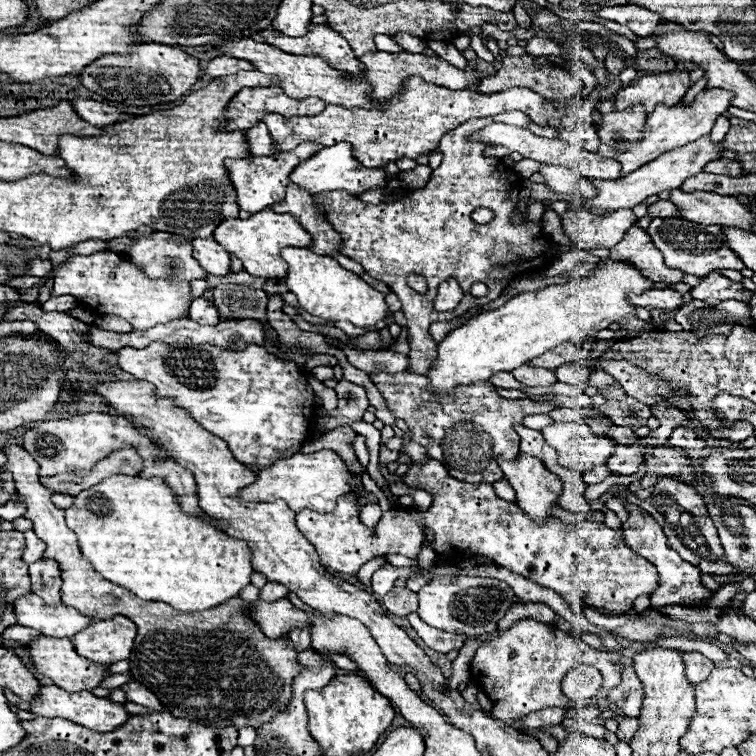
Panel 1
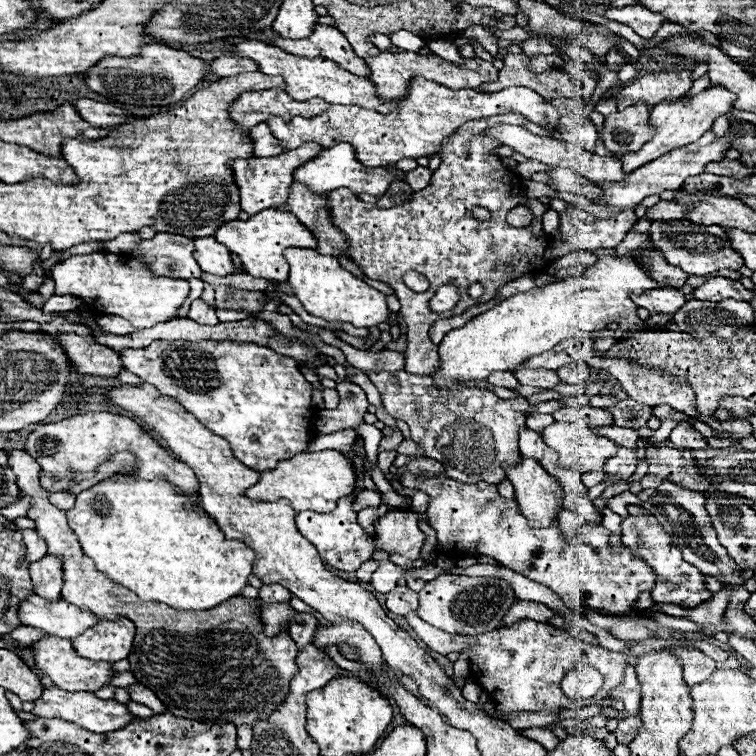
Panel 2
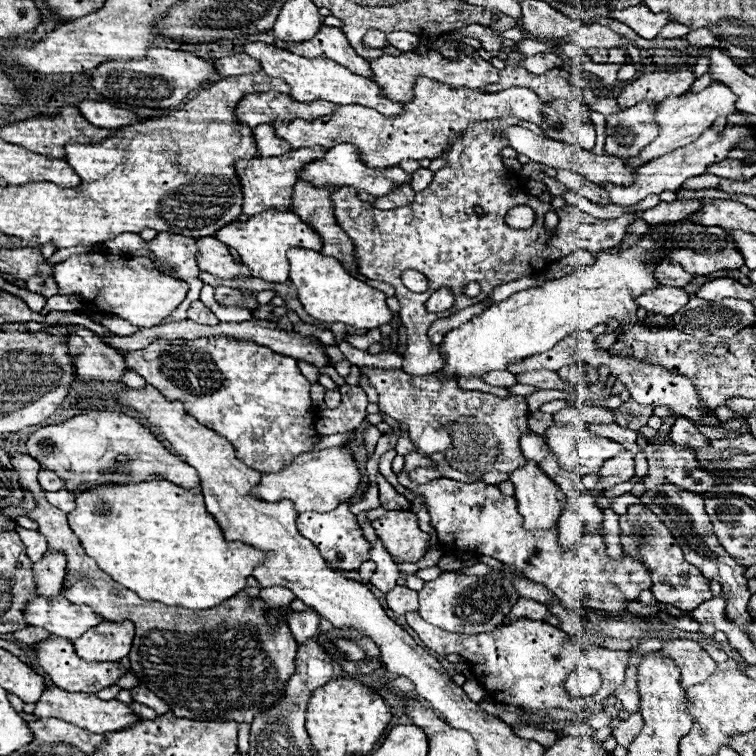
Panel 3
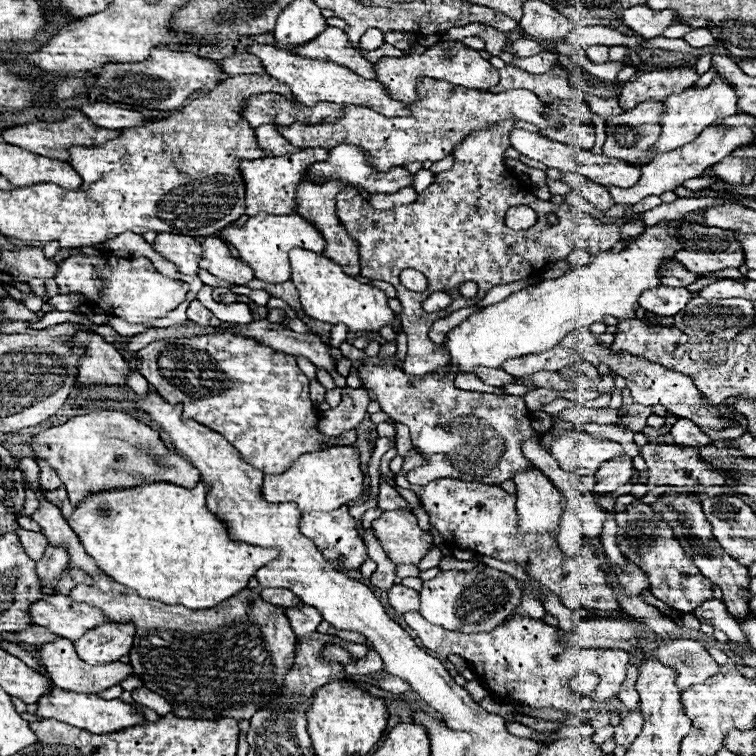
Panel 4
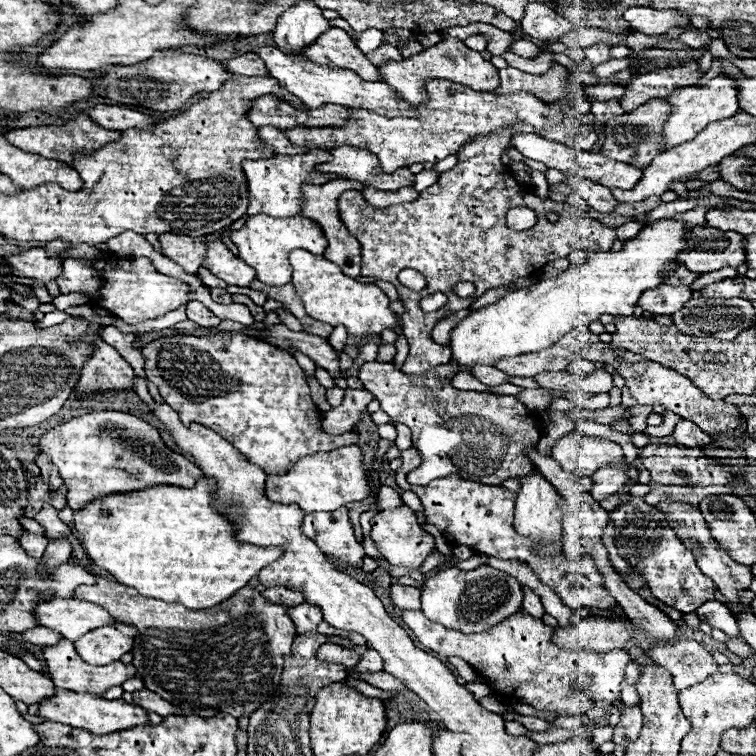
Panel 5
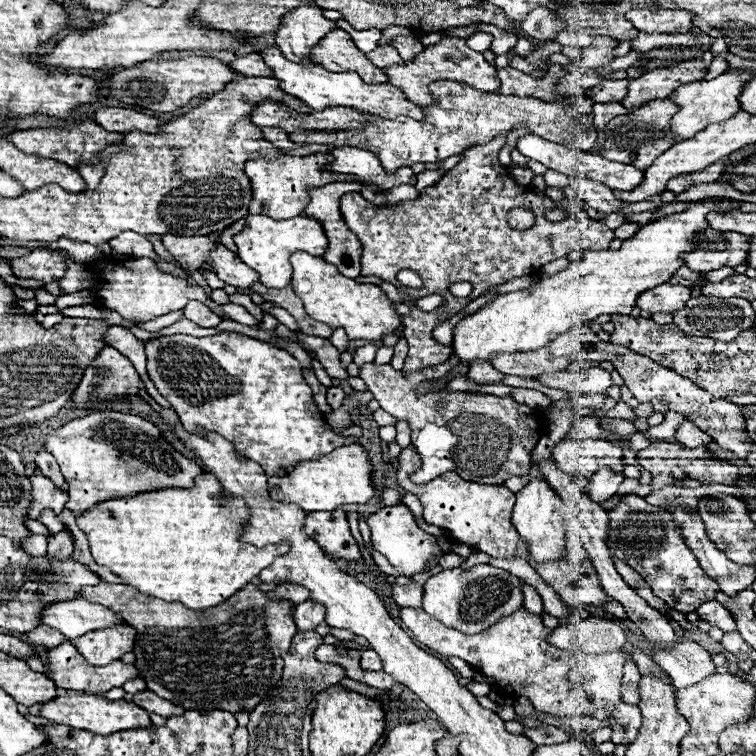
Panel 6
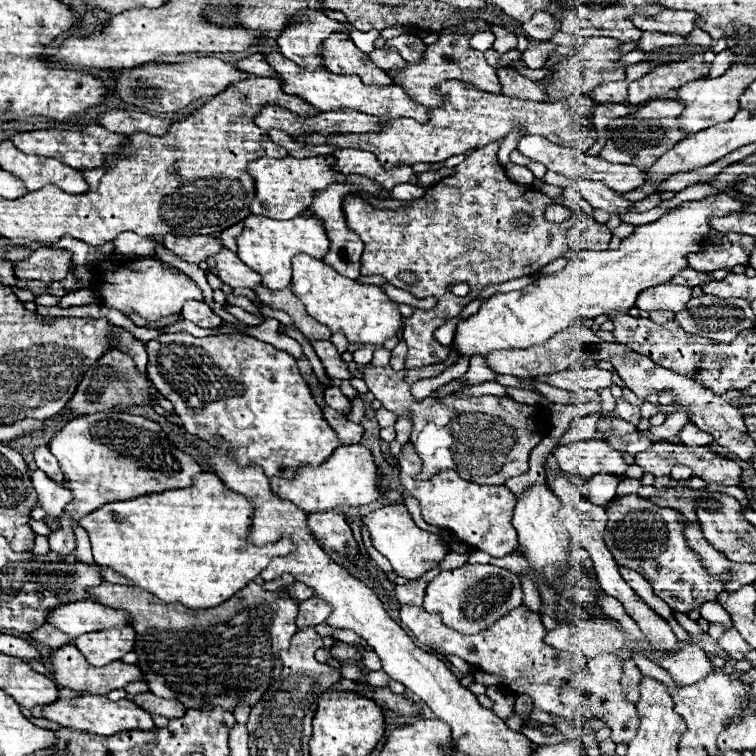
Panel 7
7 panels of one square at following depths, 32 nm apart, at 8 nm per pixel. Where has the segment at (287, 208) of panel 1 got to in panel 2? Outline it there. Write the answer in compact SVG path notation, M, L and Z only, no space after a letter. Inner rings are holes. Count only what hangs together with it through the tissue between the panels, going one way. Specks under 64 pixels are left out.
M292 184L288 190L288 202L276 210L292 212L316 236L318 254L346 256L346 238L330 220L324 194L308 192L304 184Z

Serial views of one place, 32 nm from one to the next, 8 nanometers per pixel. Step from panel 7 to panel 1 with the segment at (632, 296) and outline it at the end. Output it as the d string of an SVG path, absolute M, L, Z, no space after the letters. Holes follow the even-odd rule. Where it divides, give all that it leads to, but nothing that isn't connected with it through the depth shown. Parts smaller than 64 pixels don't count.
M602 260L598 270L586 278L574 278L562 286L548 286L536 292L522 292L508 300L504 306L484 312L466 324L454 328L438 344L438 358L426 372L430 392L452 392L456 386L470 386L486 382L496 372L512 372L528 364L544 352L570 342L582 340L594 332L618 322L624 330L642 334L654 330L652 324L638 320L632 314L632 304L626 296L640 294L652 288L652 280L644 278L632 264Z

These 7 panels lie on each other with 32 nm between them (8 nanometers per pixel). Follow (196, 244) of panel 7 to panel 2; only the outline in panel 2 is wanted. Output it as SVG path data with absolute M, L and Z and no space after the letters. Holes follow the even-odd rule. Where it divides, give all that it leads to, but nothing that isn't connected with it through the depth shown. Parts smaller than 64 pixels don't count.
M156 232L154 238L140 240L140 244L132 250L132 256L142 260L154 276L190 280L202 276L202 270L196 264L192 252L194 248L190 238L168 232Z

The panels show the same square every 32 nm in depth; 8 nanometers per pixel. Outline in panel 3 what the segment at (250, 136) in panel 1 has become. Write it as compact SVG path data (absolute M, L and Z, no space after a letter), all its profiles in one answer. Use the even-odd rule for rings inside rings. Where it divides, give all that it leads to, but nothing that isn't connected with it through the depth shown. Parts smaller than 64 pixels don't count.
M260 124L252 128L252 136L256 140L256 150L260 156L280 156L284 152L290 152L288 144L284 144L284 140L280 140L272 132L270 124Z

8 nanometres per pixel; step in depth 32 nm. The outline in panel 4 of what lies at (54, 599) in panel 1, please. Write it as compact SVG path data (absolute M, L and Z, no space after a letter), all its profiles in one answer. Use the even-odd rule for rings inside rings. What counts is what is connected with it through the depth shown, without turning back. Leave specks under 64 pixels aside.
M48 546L44 556L36 562L36 576L42 582L42 594L56 594L56 584L68 564L68 554L64 548Z

